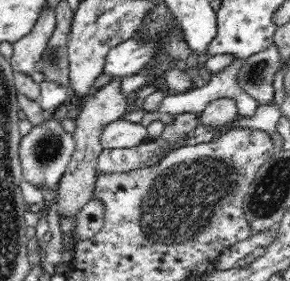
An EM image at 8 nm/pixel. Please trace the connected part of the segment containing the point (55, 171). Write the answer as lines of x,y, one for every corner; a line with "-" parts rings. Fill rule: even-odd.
48,116
45,123
33,125
30,131
21,137
19,158
21,161
23,181
38,186
57,187
76,149
74,136
64,130
62,124

